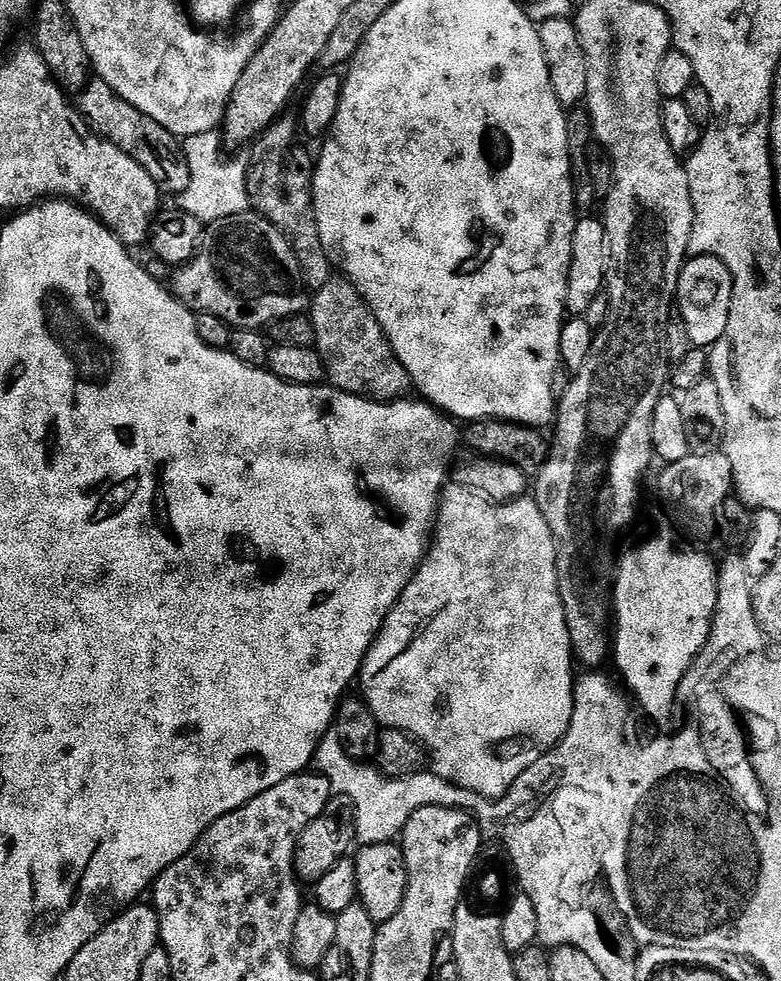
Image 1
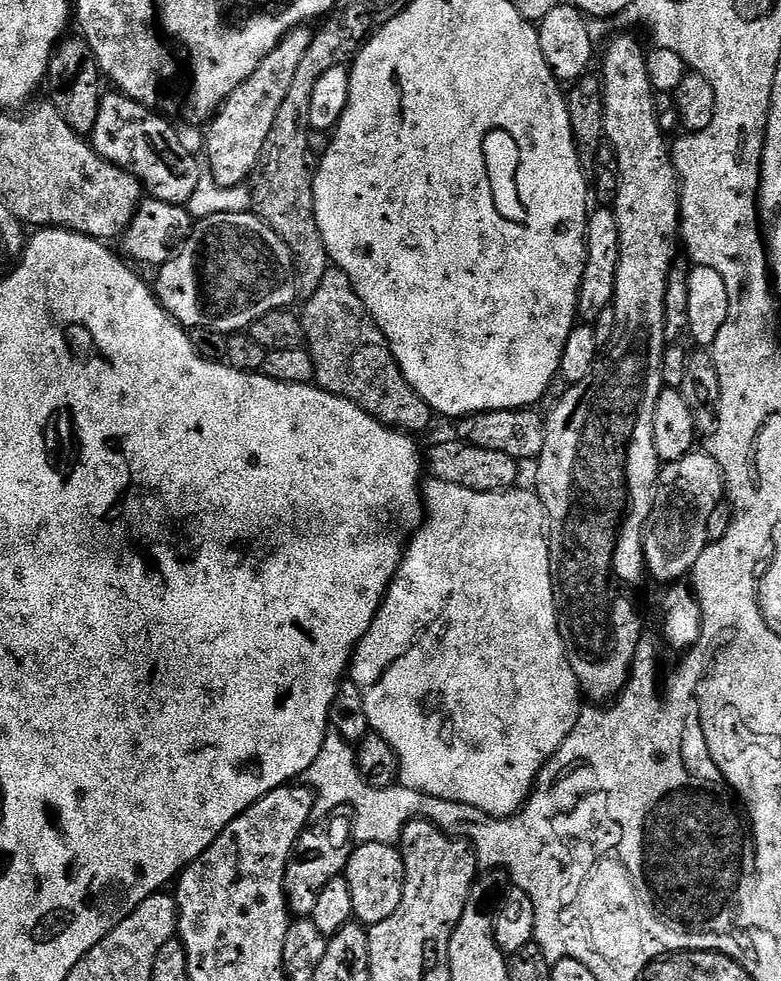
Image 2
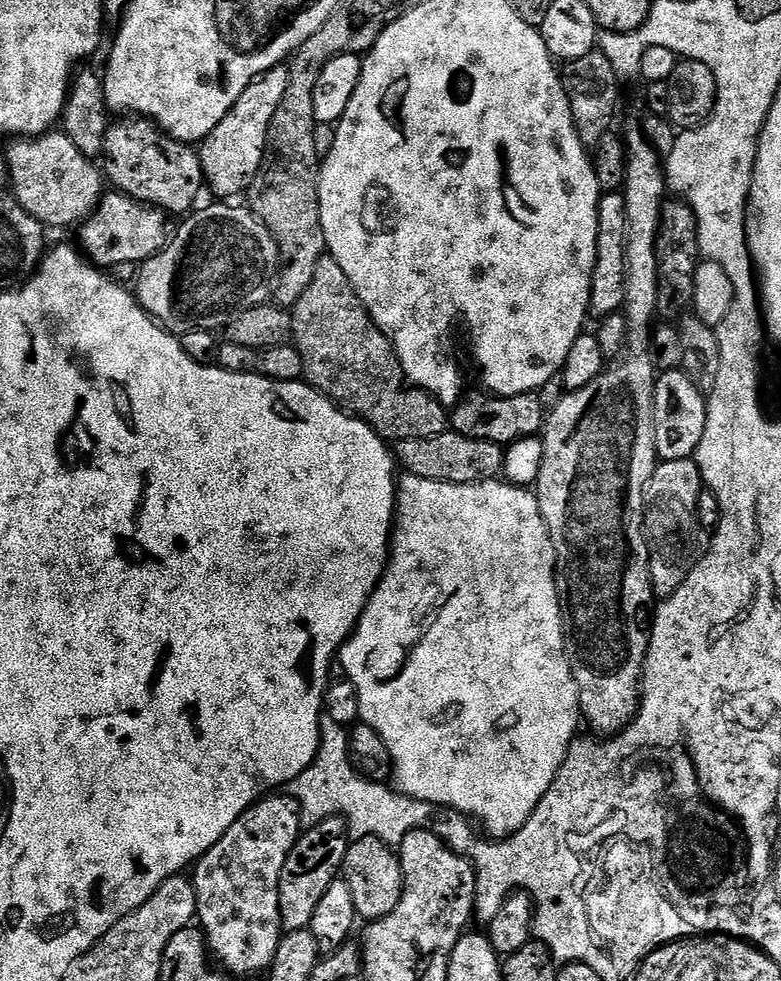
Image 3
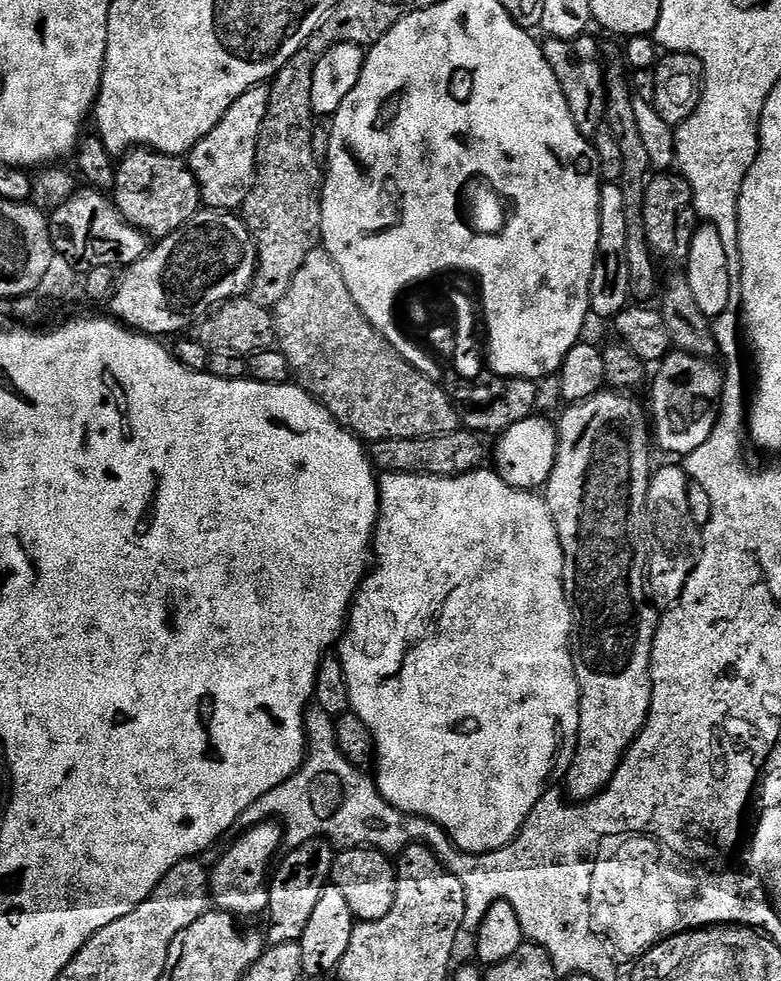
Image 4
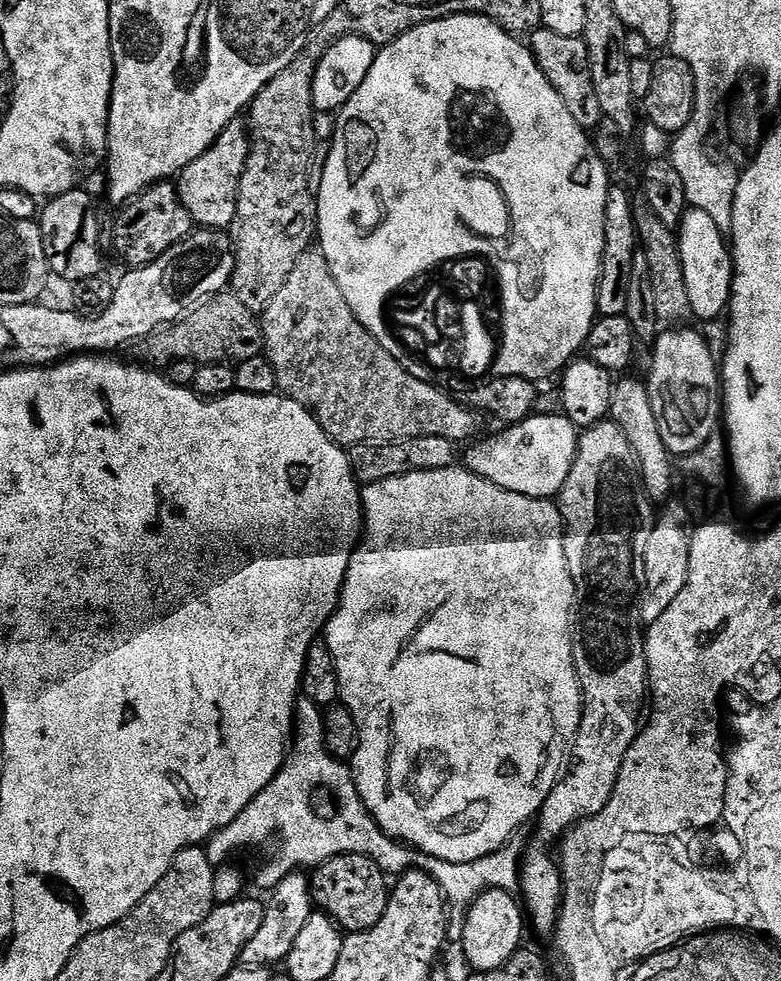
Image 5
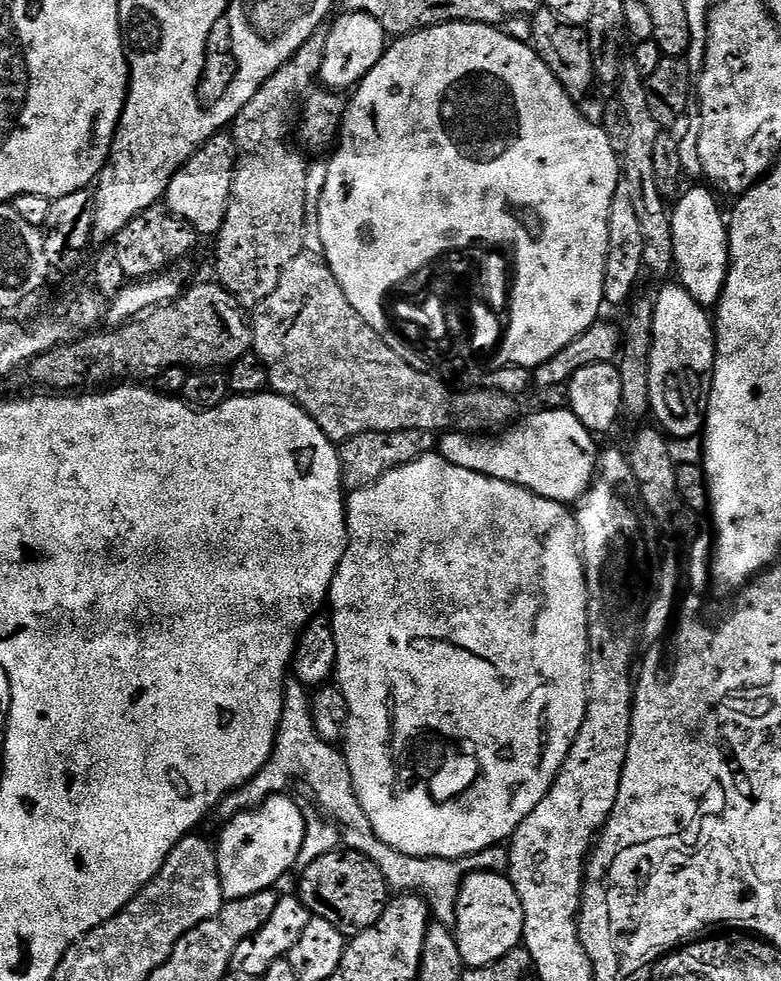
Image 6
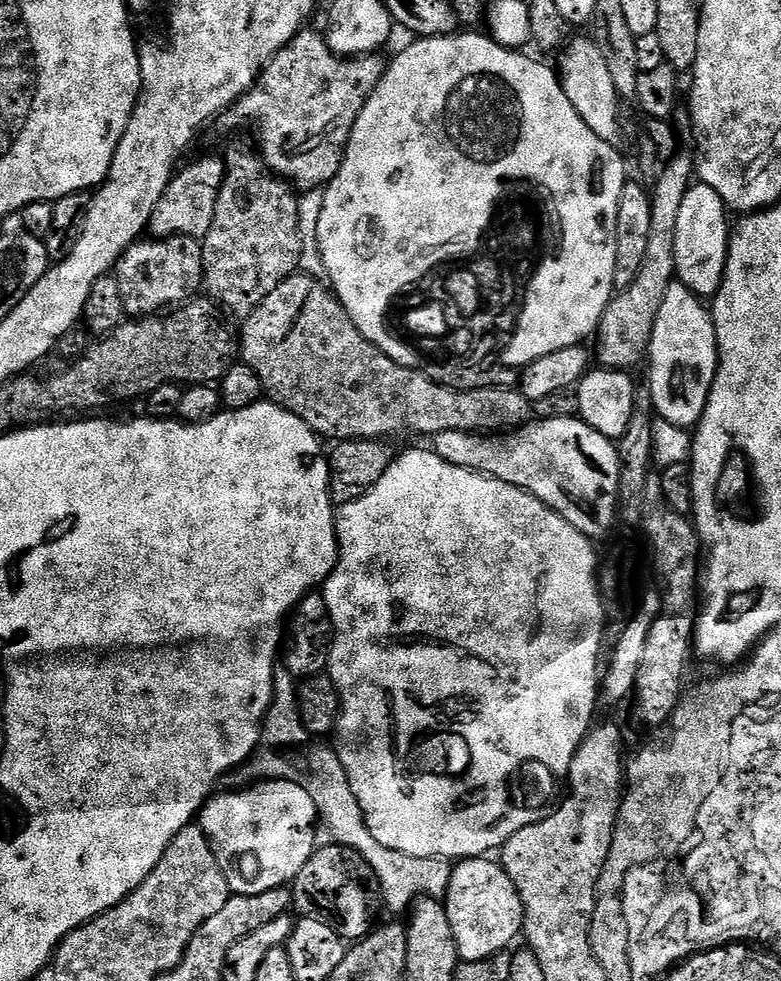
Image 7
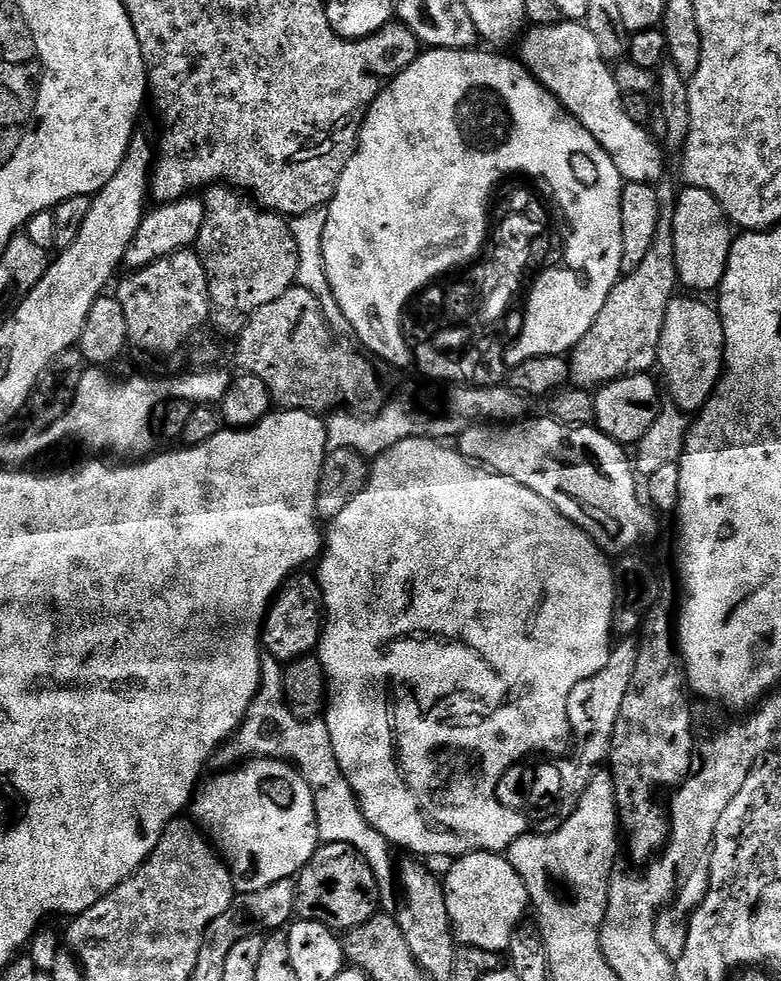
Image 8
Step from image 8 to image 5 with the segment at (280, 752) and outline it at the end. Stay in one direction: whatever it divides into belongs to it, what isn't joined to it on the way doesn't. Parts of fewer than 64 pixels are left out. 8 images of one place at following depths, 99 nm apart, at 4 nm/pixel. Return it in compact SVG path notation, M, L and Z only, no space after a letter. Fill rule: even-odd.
M301 698L296 701L296 723L294 725L294 743L288 753L288 759L284 761L280 768L280 773L230 822L230 826L220 828L212 835L211 840L207 841L206 851L210 862L214 866L224 866L235 852L240 852L243 848L256 848L259 844L268 844L272 839L277 840L276 849L272 852L272 857L261 866L256 872L256 884L265 890L271 890L282 882L291 872L306 868L306 864L319 866L332 856L341 856L344 852L353 852L369 856L375 860L376 865L386 874L403 874L409 871L408 864L409 849L394 836L388 835L379 824L375 817L364 805L363 798L356 788L356 779L352 777L352 769L341 757L332 755L324 734L324 712L321 705L315 704L313 700ZM513 838L492 852L489 856L478 858L474 862L448 862L446 860L429 859L426 864L427 871L431 872L432 877L438 881L443 888L445 897L450 905L451 924L448 930L448 940L454 942L463 941L464 922L463 919L468 915L468 907L472 901L476 900L488 888L515 889L520 883L520 858L524 855L526 844L520 838Z

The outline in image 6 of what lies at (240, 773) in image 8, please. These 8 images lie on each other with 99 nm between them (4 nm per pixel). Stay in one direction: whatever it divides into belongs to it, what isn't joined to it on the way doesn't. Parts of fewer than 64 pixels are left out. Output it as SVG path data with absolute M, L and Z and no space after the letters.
M291 795L271 796L257 808L240 812L225 824L228 825L221 830L220 837L214 840L225 901L246 898L267 888L275 889L276 883L296 868L302 842L307 839L308 823L304 820L304 811Z

